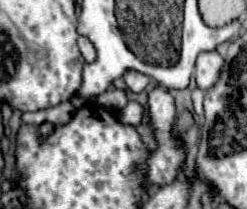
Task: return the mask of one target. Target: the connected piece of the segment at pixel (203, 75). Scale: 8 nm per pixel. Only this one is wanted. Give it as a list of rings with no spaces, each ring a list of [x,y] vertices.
[[[217,51],[201,53],[197,57],[197,65],[195,65],[195,81],[197,81],[197,87],[211,89],[217,83],[223,65],[225,65],[225,59]]]

